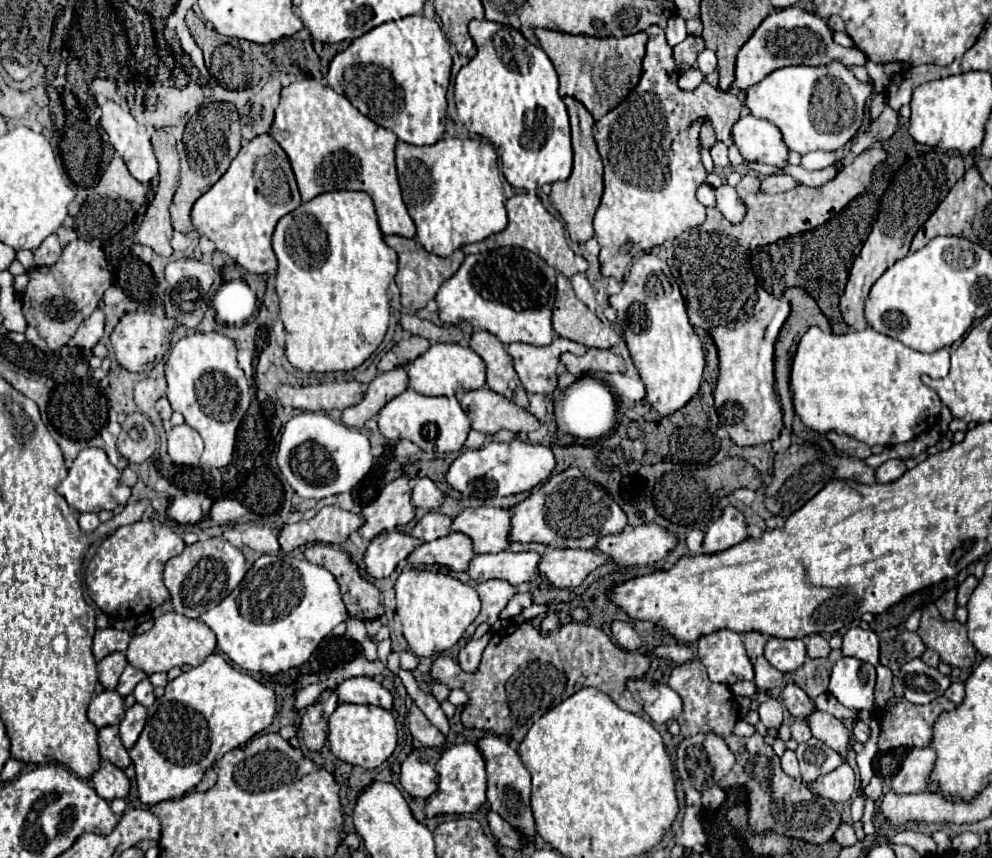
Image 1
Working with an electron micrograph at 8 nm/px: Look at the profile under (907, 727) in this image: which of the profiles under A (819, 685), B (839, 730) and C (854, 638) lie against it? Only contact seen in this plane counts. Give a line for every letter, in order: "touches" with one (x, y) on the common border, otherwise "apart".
A: apart
B: apart
C: apart

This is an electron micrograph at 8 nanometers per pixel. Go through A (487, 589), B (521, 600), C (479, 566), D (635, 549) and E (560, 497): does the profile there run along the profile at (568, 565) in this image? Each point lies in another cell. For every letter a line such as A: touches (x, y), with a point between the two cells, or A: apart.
A: apart
B: apart
C: touches (537, 565)
D: touches (602, 553)
E: touches (569, 547)

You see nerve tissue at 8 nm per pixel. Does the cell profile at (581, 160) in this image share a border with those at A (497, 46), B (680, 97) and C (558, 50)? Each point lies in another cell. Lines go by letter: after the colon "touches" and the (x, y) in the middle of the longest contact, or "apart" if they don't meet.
A: touches (570, 138)
B: touches (603, 177)
C: touches (581, 104)

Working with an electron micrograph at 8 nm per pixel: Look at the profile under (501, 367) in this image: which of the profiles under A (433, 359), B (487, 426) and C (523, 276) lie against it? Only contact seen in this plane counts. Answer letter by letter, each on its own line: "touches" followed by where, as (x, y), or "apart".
A: touches (481, 360)
B: touches (506, 398)
C: touches (492, 334)

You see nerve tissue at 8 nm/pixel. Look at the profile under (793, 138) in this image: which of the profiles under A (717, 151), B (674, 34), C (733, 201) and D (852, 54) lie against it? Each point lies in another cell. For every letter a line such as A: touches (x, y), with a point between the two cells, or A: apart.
A: apart
B: apart
C: apart
D: touches (797, 65)

